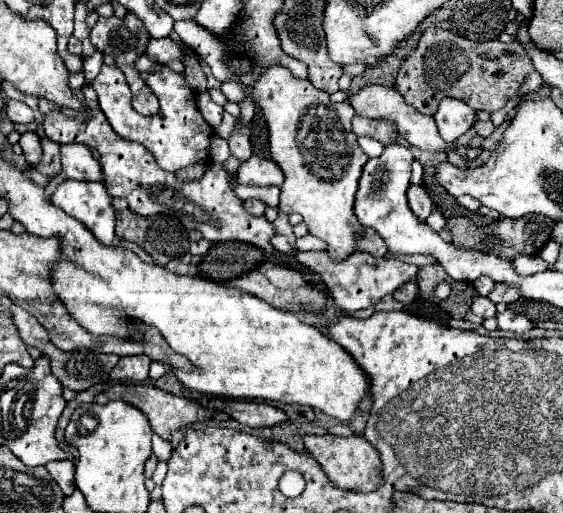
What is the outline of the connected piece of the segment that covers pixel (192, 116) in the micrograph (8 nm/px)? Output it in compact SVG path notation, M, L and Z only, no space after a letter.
M103 64L99 76L93 80L91 86L95 88L99 96L99 106L107 122L111 124L111 128L121 138L139 142L147 150L151 150L157 164L167 172L177 172L191 164L207 164L211 160L213 128L203 120L197 108L195 92L185 82L185 76L179 72L173 72L166 65L151 72L142 72L141 76L161 102L161 110L155 116L141 116L131 108L131 90L125 84L123 72L117 66Z

